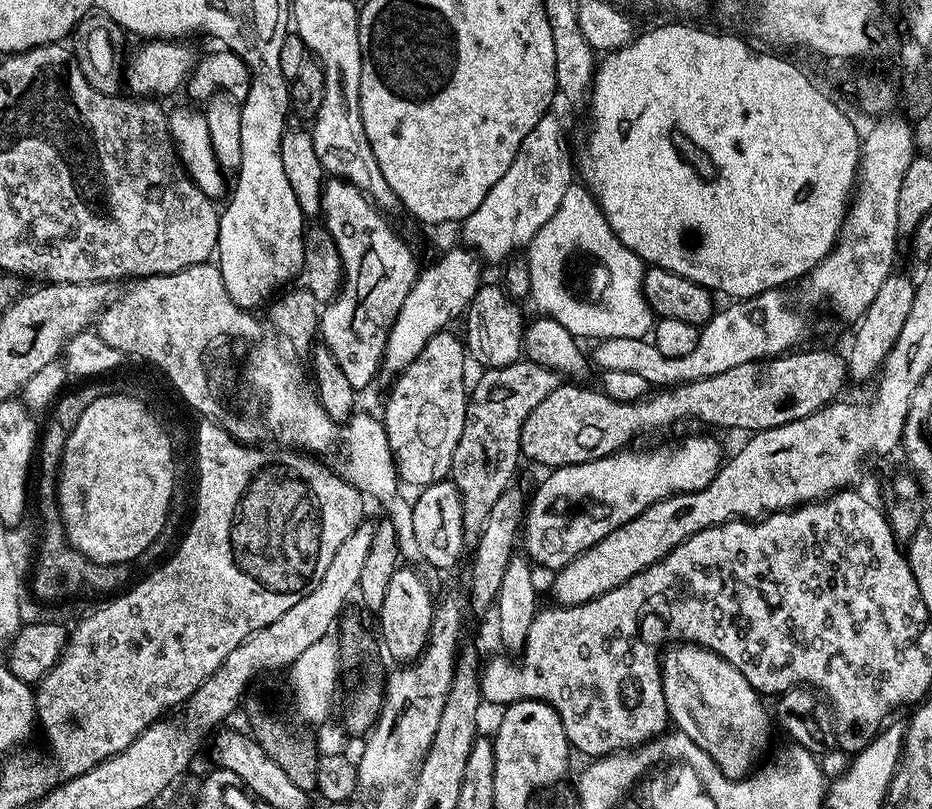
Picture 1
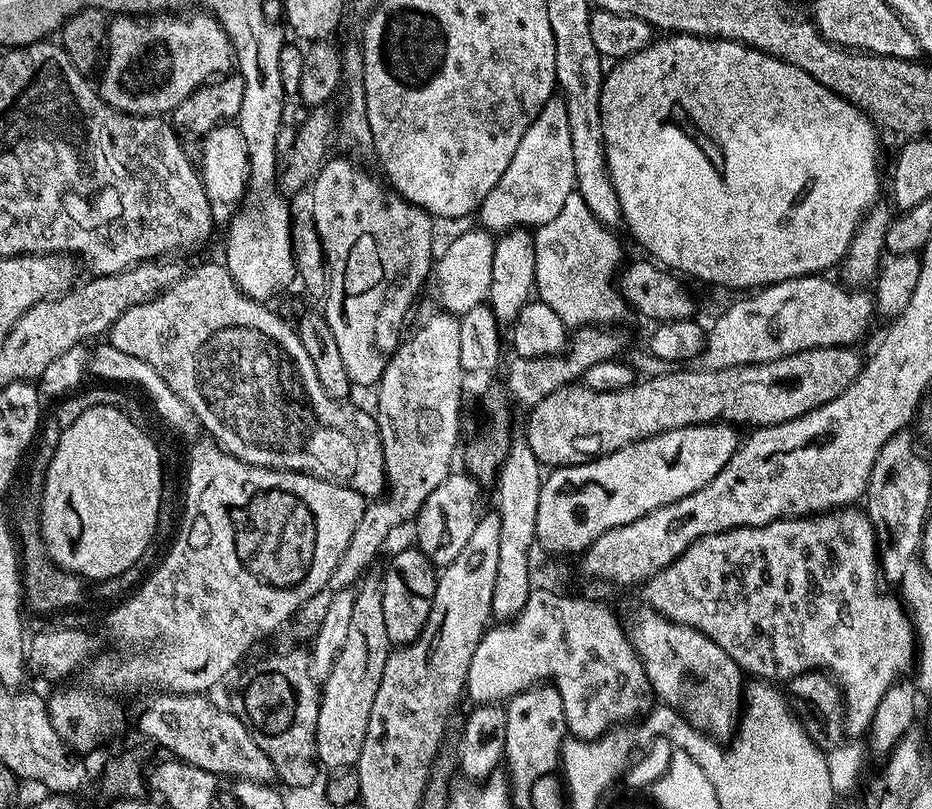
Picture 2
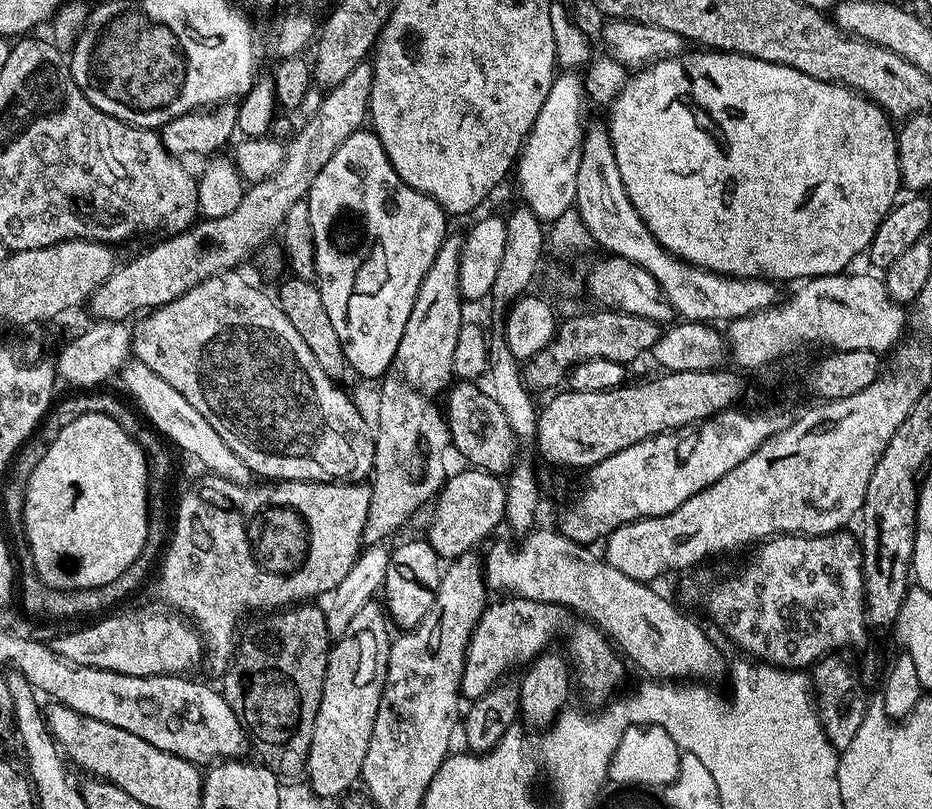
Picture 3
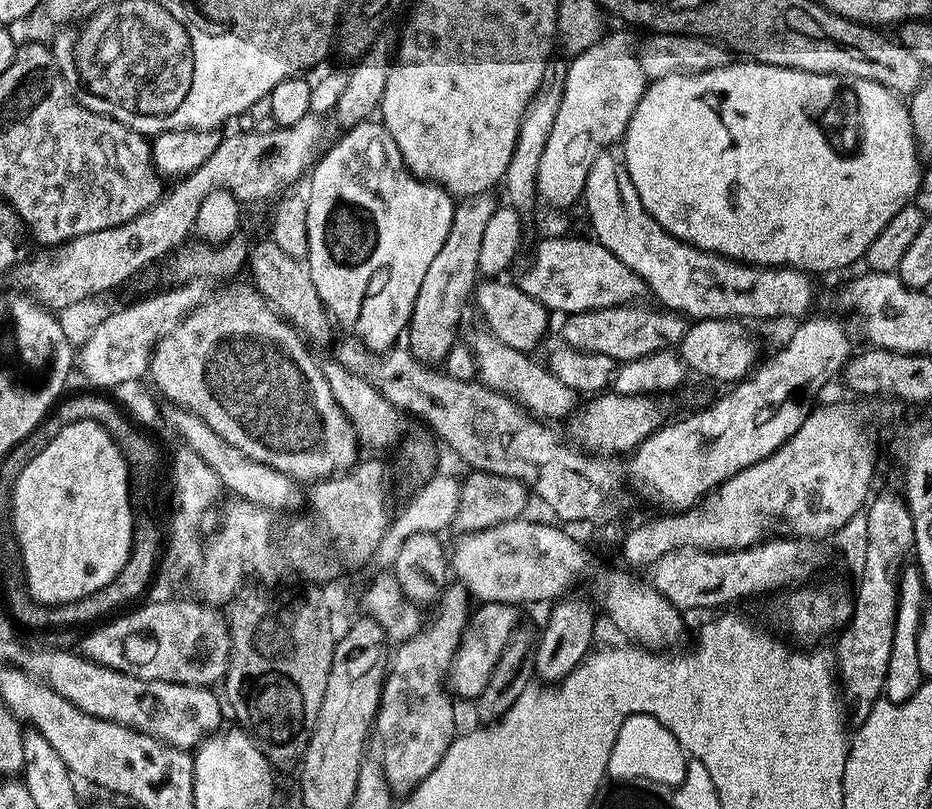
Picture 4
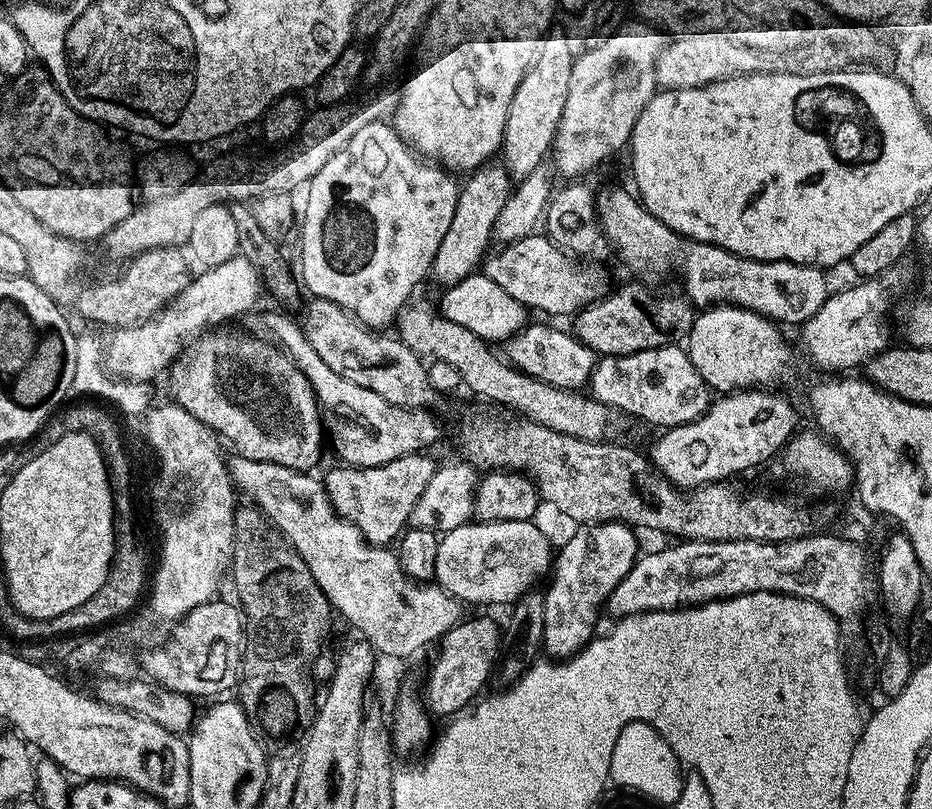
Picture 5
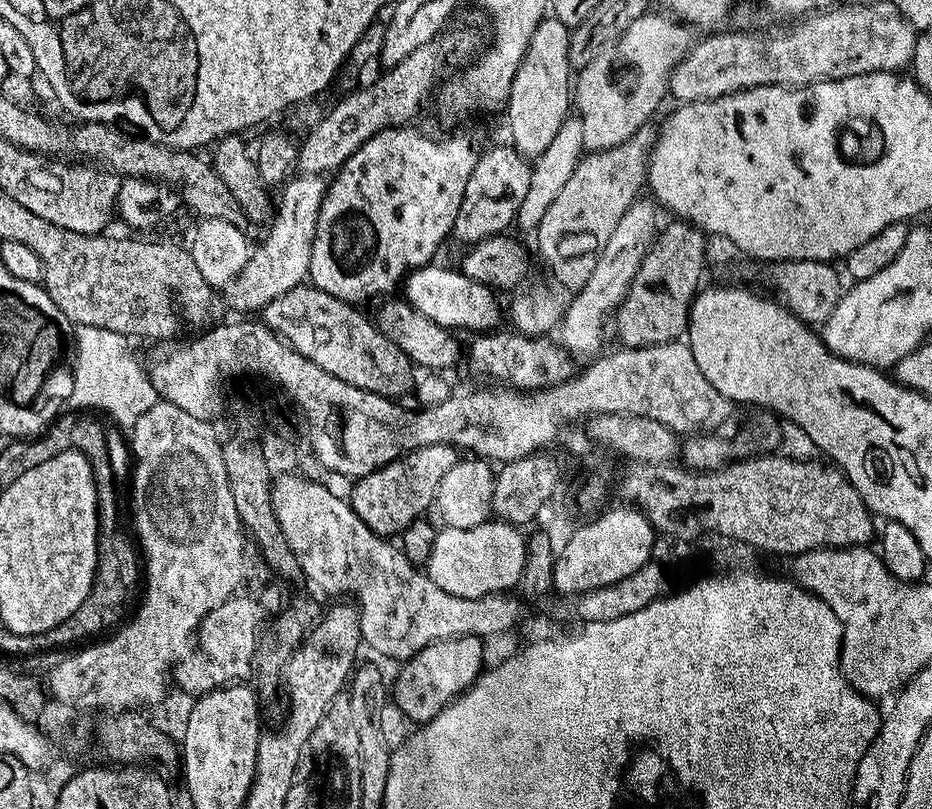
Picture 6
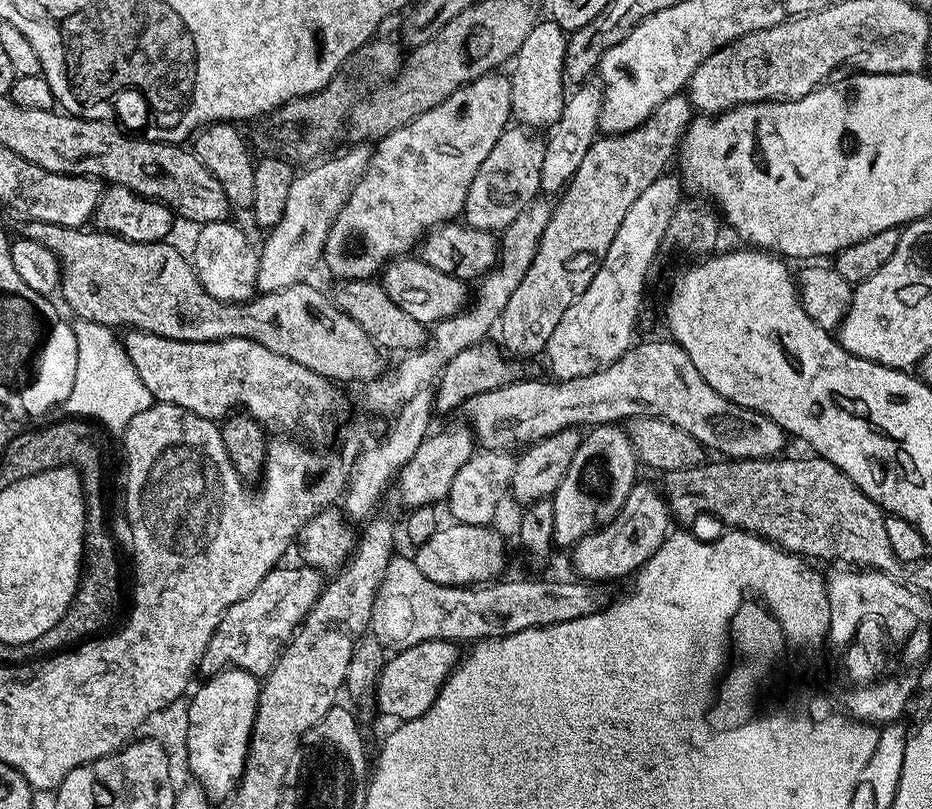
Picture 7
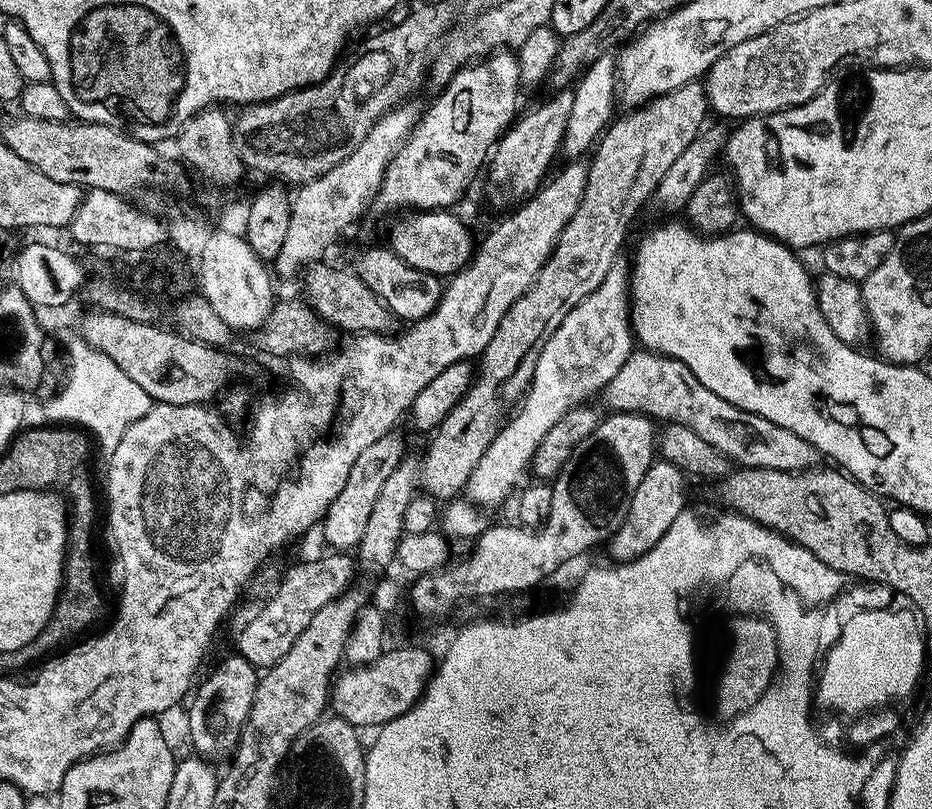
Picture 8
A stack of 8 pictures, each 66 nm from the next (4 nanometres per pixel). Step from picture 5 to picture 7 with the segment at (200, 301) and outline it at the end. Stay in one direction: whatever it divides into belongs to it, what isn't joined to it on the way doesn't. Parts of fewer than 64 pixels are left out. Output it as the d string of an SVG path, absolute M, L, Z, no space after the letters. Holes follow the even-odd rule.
M367 147L357 148L360 149L357 150L356 156L360 160L352 160L348 152L342 153L341 156L329 155L305 167L301 176L300 173L293 175L290 195L286 198L286 210L280 221L265 235L268 237L265 238L264 245L259 245L258 248L256 287L261 293L305 283L311 277L308 275L311 274L312 267L321 263L326 234L330 230L332 220L338 210L342 210L356 181L364 173L365 161L370 155Z

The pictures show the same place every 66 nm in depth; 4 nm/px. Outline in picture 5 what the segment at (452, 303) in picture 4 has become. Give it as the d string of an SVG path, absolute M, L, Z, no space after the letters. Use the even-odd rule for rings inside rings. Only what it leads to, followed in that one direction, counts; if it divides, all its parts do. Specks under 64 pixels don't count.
M489 162L483 168L476 169L465 180L468 181L459 185L460 193L454 206L454 218L450 221L450 230L446 230L446 238L442 238L442 246L438 246L438 254L434 254L430 273L431 279L436 279L444 288L462 282L481 267L490 248L488 243L493 243L494 240L494 222L498 222L502 206L506 206L514 191L511 177L496 162Z

